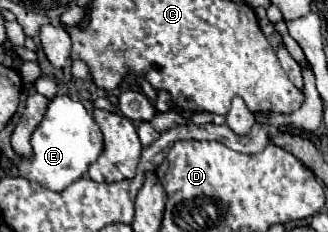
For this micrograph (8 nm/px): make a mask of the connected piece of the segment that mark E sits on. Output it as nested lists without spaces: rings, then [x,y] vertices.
[[[57,95],[49,103],[45,119],[35,129],[31,145],[33,155],[21,157],[17,163],[19,175],[55,193],[61,193],[73,181],[81,179],[87,173],[89,165],[97,161],[97,157],[103,151],[103,133],[95,119],[87,113],[87,109],[79,101],[73,101],[69,95]]]

